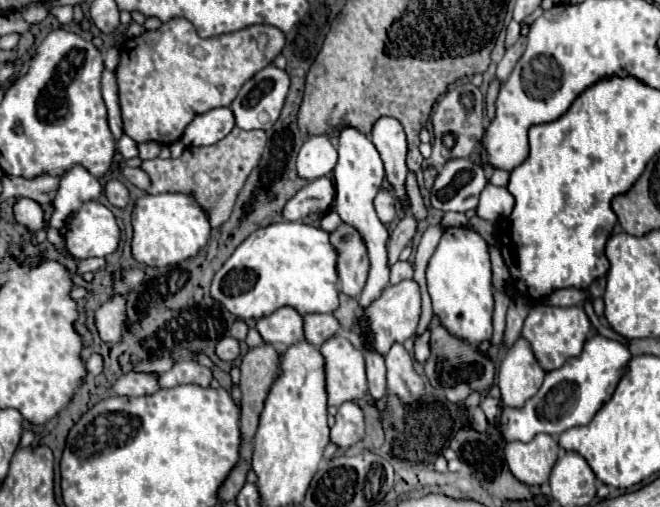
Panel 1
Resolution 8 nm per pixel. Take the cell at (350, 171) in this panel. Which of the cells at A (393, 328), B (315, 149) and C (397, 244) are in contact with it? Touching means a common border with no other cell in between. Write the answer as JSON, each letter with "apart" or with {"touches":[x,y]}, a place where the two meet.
{"A":{"touches":[375,298]},"B":{"touches":[337,157]},"C":{"touches":[386,249]}}

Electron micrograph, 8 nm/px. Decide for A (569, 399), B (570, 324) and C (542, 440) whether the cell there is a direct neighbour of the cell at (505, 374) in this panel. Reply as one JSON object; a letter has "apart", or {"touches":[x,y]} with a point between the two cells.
{"A":{"touches":[528,398]},"B":{"touches":[533,355]},"C":"apart"}

